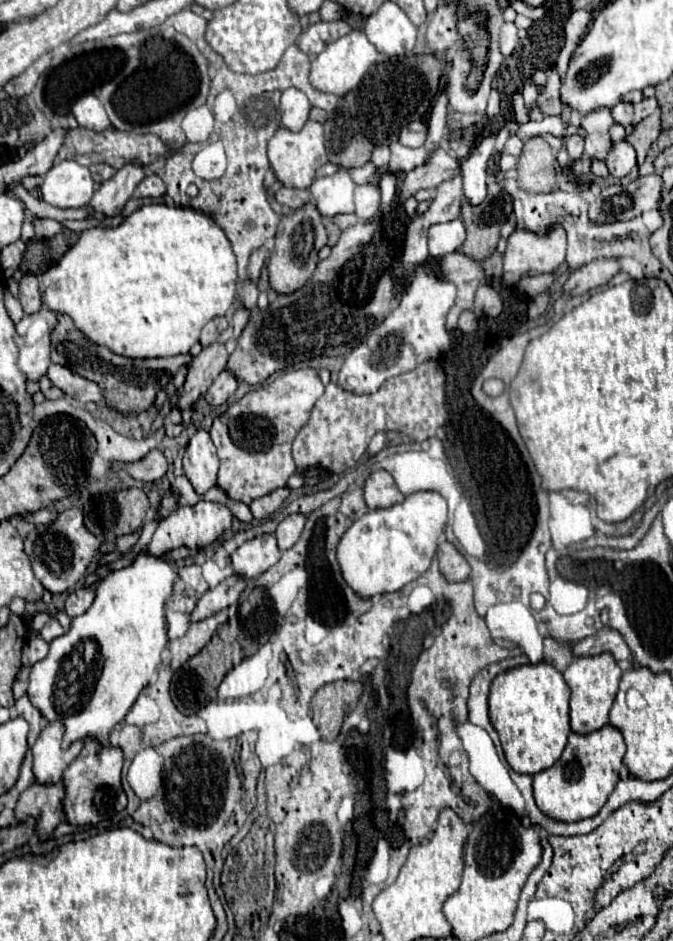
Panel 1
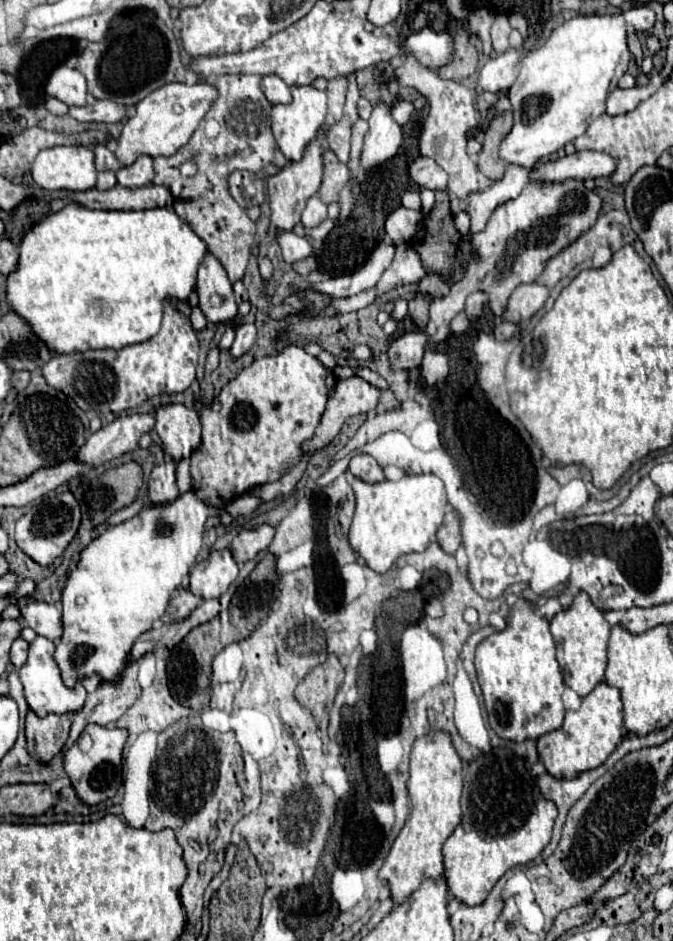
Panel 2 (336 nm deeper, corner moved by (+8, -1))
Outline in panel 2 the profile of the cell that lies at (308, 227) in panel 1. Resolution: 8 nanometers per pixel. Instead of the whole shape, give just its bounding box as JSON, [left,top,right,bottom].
[267,130,325,236]

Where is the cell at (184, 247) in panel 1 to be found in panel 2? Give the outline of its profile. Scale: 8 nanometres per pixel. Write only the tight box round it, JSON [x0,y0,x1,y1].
[7,202,209,354]

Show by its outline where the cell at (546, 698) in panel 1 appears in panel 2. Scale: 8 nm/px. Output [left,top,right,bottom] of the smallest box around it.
[475,600,565,740]

